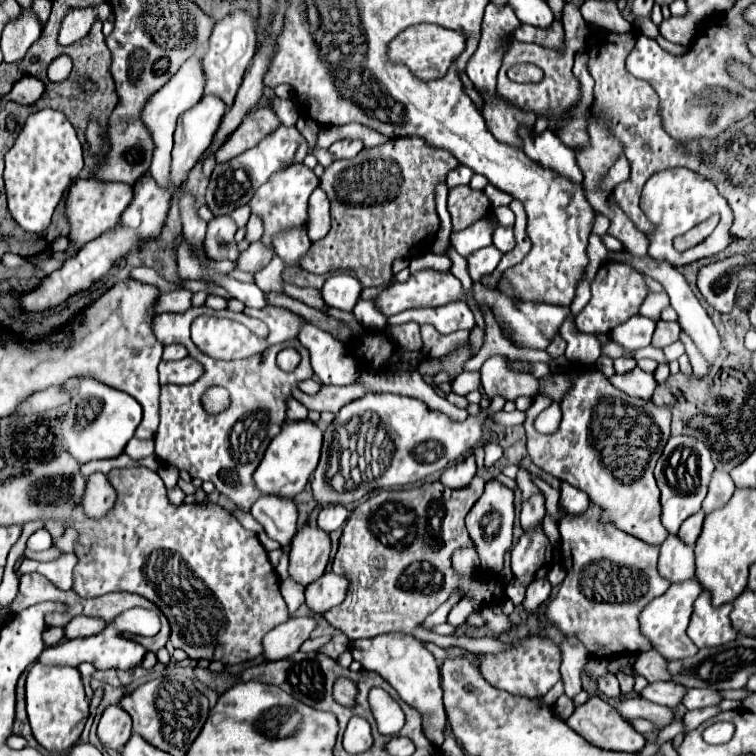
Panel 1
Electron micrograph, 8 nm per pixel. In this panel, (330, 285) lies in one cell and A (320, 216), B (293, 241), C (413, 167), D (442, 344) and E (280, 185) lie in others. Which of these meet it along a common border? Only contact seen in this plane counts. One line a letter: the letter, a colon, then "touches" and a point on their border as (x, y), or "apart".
A: apart
B: apart
C: touches (337, 272)
D: apart
E: apart

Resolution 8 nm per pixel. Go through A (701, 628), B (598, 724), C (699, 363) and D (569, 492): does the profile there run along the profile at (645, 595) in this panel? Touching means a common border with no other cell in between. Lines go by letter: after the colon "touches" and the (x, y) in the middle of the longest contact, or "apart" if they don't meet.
A: apart
B: apart
C: apart
D: touches (579, 513)

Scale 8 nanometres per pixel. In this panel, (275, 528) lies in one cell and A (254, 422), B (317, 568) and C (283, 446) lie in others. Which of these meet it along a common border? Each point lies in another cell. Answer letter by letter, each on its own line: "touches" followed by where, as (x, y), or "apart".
A: touches (255, 501)
B: touches (290, 542)
C: touches (277, 496)

